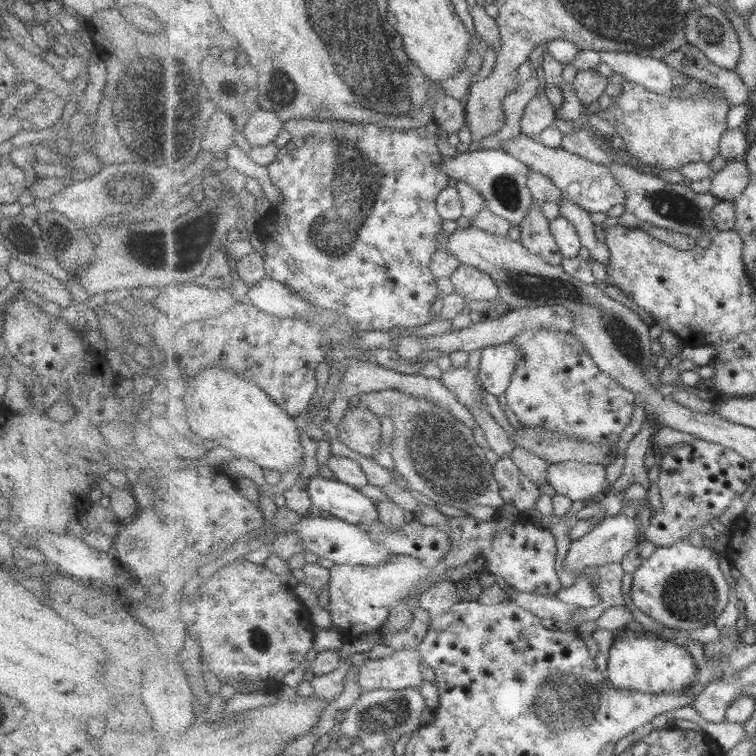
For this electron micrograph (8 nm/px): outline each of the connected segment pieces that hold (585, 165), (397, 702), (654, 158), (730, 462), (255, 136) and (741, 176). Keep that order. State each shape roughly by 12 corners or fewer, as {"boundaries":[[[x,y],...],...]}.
{"boundaries":[[[520,132],[503,147],[592,212],[624,204],[608,165]],[[419,687],[366,692],[340,732],[365,750],[420,729]],[[620,81],[598,116],[641,163],[710,163],[729,130],[727,98]],[[697,439],[669,448],[642,539],[701,534],[753,482],[751,461]],[[275,111],[250,114],[243,136],[251,147],[272,143],[283,130]],[[746,159],[728,161],[709,192],[732,202],[749,186]]]}

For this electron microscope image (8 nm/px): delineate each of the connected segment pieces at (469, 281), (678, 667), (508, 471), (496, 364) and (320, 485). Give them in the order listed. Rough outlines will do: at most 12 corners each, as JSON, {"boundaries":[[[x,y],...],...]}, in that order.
{"boundaries":[[[462,264],[450,279],[467,300],[500,301],[495,279]],[[625,631],[609,649],[608,680],[670,693],[698,666],[687,647]],[[510,456],[499,457],[493,476],[506,506],[536,508],[541,490]],[[511,341],[484,349],[479,376],[489,394],[509,390],[520,362]],[[311,477],[313,505],[349,524],[380,520],[377,502],[335,478]]]}

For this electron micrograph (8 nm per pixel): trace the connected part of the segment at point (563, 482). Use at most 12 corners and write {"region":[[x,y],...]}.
{"region":[[551,463],[556,493],[579,507],[609,490],[601,463]]}

